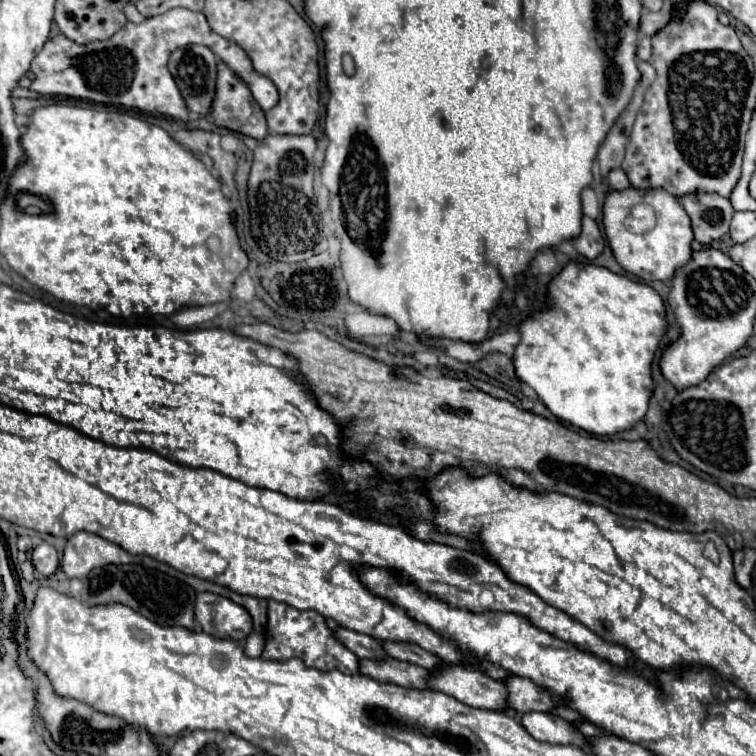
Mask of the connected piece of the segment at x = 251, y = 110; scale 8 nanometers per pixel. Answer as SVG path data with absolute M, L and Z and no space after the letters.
M223 61L217 63L217 85L215 85L215 97L213 97L209 117L217 127L225 127L229 131L235 131L253 139L265 139L267 135L265 113L261 111L261 107L257 107L249 87Z

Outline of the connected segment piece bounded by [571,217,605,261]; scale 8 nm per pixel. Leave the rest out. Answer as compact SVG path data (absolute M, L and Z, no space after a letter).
M583 217L583 231L571 243L589 261L593 261L605 247L605 241L601 237L601 231L599 231L597 223L593 219L589 219L589 217Z

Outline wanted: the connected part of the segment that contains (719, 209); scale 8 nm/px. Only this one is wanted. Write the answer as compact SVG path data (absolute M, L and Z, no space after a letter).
M713 193L705 195L685 195L681 197L681 205L691 217L695 239L709 247L719 241L727 231L733 217L731 201Z

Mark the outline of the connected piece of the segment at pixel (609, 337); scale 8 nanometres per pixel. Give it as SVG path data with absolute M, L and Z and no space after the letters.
M571 261L549 285L549 309L519 325L521 343L515 349L517 377L535 389L547 409L591 435L615 435L641 421L653 397L651 363L659 351L661 337L669 329L665 305L659 293L625 275L617 275L593 263Z

